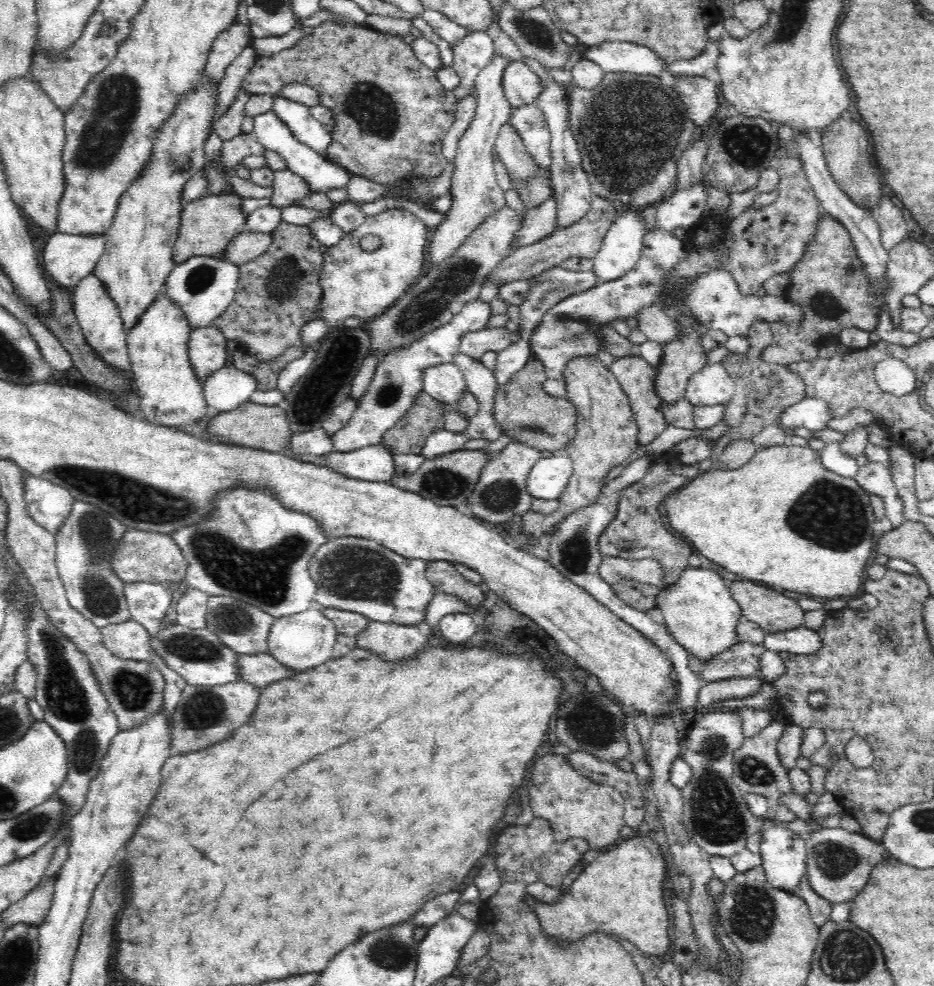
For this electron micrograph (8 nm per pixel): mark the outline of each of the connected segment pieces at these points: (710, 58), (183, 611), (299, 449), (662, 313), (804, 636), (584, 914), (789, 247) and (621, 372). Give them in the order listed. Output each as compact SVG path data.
M712 39L706 41L704 50L695 57L687 59L678 59L674 62L668 63L666 72L673 76L676 75L690 75L690 76L704 76L708 70L717 67L717 58L719 57L718 43Z
M190 588L176 604L176 623L193 630L207 628L207 600L209 594Z
M318 428L318 430L310 430L302 432L302 434L292 433L285 452L300 458L300 456L308 456L308 454L321 456L332 450L331 437L325 433L323 428Z
M658 303L643 306L635 318L638 320L639 329L649 340L662 344L681 335L674 317L670 316Z
M805 627L786 630L778 633L767 633L763 646L776 653L812 654L821 646L820 638L815 631Z
M650 835L625 839L622 844L610 848L607 852L596 857L592 864L588 864L582 874L576 878L566 896L554 904L540 904L527 894L526 902L532 905L540 918L542 931L556 937L580 938L588 932L606 932L612 936L628 938L632 944L636 944L642 952L649 955L663 955L670 950L672 944L670 914L666 906L666 880L668 880L668 868L662 854L660 844Z
M799 156L775 158L774 169L780 176L777 200L772 204L766 204L764 208L758 208L758 210L749 207L741 216L731 220L731 223L726 228L726 235L730 237L730 240L720 250L722 255L730 257L730 262L726 264L726 270L732 274L738 287L745 295L754 295L776 274L792 271L792 267L802 258L805 246L813 235L815 224L822 215L822 208L815 196L812 185L807 180Z
M640 354L622 355L620 358L615 358L610 364L609 369L618 379L620 386L629 396L630 406L634 412L637 424L640 425L640 434L638 440L641 447L648 446L652 440L656 440L659 434L666 430L669 424L666 422L662 411L659 409L660 397L658 396L653 376L657 369L652 367Z

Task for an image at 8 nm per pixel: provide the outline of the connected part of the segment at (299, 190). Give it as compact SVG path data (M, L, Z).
M289 169L274 171L274 196L270 199L270 205L278 209L294 205L294 202L302 200L311 192L308 185Z

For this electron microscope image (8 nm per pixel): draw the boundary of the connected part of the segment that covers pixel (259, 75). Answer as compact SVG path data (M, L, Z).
M322 22L320 26L314 27L314 32L306 38L299 40L294 46L286 47L284 50L272 53L271 55L260 55L256 57L254 66L248 71L248 74L244 75L241 80L241 88L253 94L269 94L276 97L279 90L285 84L300 83L307 84L316 90L318 93L319 103L325 106L333 118L333 126L330 129L331 141L328 150L326 150L326 158L329 162L342 166L348 173L355 176L360 176L378 183L385 190L386 196L384 198L392 198L392 200L402 199L408 202L416 202L426 207L431 207L437 200L433 196L429 196L428 193L418 193L418 191L410 191L408 196L402 192L402 187L412 188L413 181L418 183L434 183L435 179L440 178L444 173L447 164L447 158L443 152L443 140L450 130L452 123L454 122L454 111L457 107L457 100L453 91L445 89L442 83L437 79L437 73L428 68L418 57L416 57L416 51L410 43L404 42L404 39L400 35L392 35L374 30L372 27L361 24L356 28L344 28L343 26L336 26L331 22Z

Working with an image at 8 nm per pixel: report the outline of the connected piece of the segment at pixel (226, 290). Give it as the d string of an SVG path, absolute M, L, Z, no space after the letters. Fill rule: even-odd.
M192 256L190 260L175 264L175 270L168 278L165 297L181 312L191 330L208 328L220 318L232 304L238 284L238 266L230 264L221 256Z

